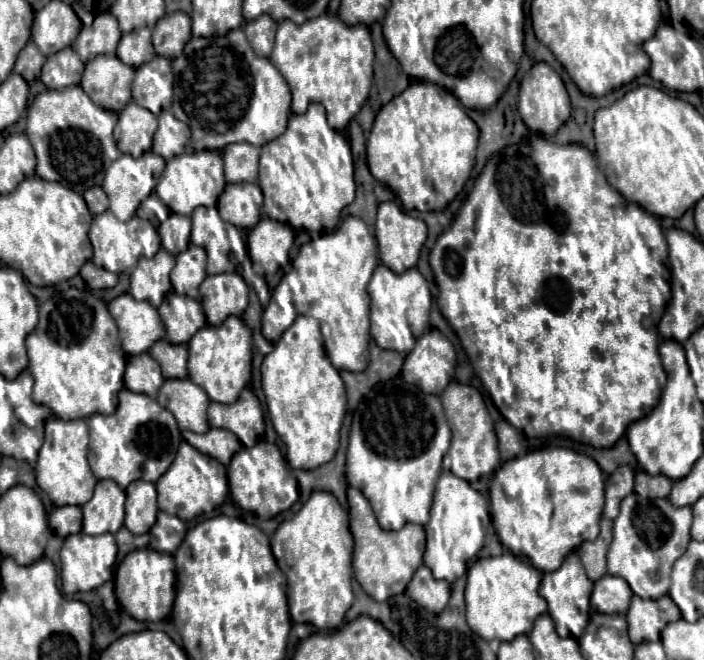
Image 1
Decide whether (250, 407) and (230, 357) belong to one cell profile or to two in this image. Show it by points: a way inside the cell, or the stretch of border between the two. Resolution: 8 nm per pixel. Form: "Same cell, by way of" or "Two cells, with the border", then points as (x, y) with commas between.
Two cells, with the border (212, 401), (220, 402), (221, 404), (232, 404), (233, 402), (236, 402), (239, 399), (240, 393), (247, 386), (249, 386)

